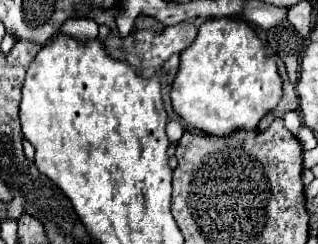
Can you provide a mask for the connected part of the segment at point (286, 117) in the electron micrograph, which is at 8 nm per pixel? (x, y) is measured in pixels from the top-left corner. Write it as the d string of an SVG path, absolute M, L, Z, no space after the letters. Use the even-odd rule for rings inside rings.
M286 112L282 114L282 120L284 120L284 126L292 132L292 134L298 134L300 126L302 126L302 118L298 116L298 112Z

